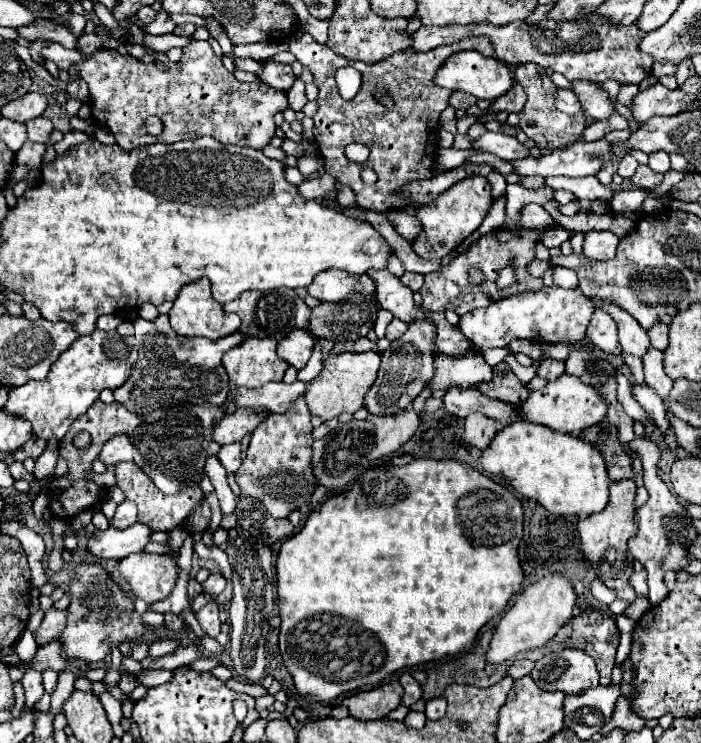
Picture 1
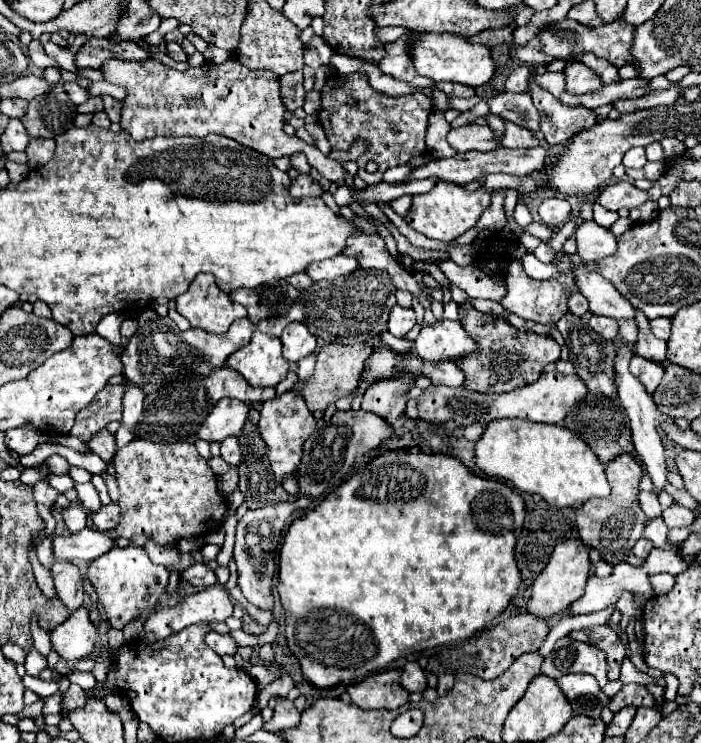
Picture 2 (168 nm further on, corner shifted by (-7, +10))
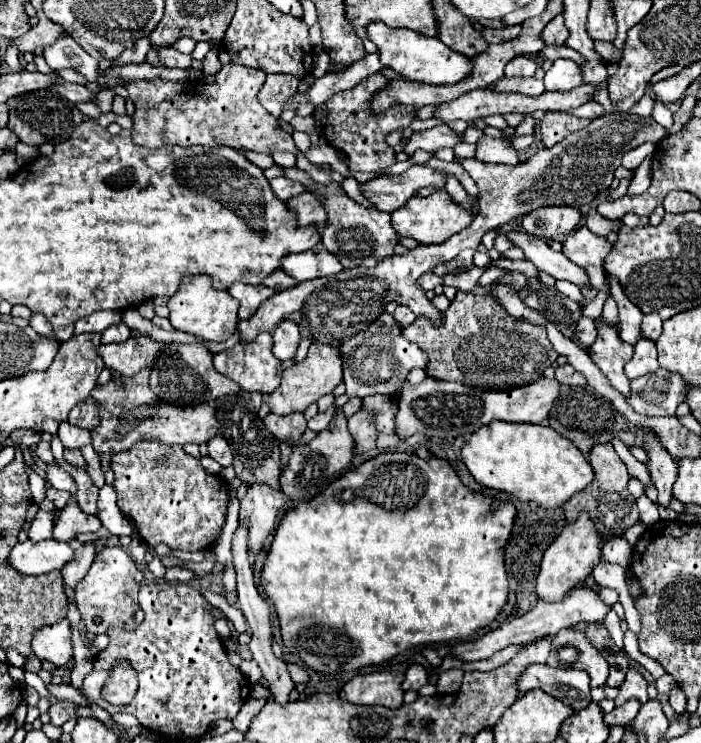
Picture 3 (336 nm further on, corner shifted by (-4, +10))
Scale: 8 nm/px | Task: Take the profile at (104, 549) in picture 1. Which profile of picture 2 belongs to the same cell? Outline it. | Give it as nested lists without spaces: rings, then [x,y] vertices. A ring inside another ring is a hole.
[[[84,528],[70,536],[54,536],[52,552],[56,562],[92,562],[112,548],[112,536],[108,532],[96,532]]]

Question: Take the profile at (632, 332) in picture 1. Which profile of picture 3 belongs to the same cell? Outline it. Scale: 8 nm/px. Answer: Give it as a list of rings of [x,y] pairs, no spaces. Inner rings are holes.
[[[507,232],[507,236],[511,238],[511,242],[515,246],[523,248],[525,258],[531,260],[539,268],[539,272],[545,272],[545,274],[553,276],[555,280],[563,278],[567,282],[573,282],[579,288],[581,286],[593,288],[589,284],[589,276],[585,276],[585,270],[577,268],[577,264],[573,264],[563,252],[551,250],[547,240],[541,240],[537,236],[525,234],[525,232]]]

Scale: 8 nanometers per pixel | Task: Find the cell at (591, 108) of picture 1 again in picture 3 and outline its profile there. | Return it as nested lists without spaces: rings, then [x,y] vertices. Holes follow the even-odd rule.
[[[555,60],[553,66],[545,72],[545,88],[547,90],[559,90],[569,92],[577,86],[581,86],[581,68],[573,60]]]

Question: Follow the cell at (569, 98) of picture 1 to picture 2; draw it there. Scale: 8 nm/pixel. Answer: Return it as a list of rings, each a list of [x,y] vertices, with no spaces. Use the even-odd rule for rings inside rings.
[[[548,72],[542,76],[536,76],[536,84],[550,92],[552,96],[560,96],[564,92],[564,74],[562,72]]]

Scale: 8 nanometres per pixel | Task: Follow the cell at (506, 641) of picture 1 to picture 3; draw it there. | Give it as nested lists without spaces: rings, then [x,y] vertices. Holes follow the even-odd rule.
[[[581,512],[577,522],[567,524],[563,528],[563,532],[557,536],[557,540],[545,550],[543,560],[541,560],[541,570],[537,574],[537,596],[541,600],[551,600],[551,602],[561,602],[565,600],[565,596],[581,586],[585,582],[585,578],[593,572],[593,568],[601,562],[601,550],[599,550],[599,536],[597,530],[589,518],[587,512]]]

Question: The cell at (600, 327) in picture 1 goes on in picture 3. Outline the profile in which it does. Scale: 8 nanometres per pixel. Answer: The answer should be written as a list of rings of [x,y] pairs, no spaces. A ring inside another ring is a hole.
[[[583,316],[583,318],[577,322],[575,336],[581,340],[581,344],[591,346],[591,344],[593,344],[593,340],[597,338],[597,326],[595,326],[595,320],[591,320],[591,318],[585,318],[585,316]]]

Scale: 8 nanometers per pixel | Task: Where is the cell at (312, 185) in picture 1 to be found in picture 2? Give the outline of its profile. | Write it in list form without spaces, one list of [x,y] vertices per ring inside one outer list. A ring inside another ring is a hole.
[[[306,174],[296,176],[290,184],[290,194],[294,198],[318,198],[318,196],[322,196],[322,192],[324,192],[322,186]]]

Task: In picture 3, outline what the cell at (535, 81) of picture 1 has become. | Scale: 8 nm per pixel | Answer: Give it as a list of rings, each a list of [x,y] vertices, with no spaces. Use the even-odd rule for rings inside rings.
[[[547,112],[539,122],[539,134],[541,134],[543,144],[551,148],[557,142],[561,142],[565,136],[569,136],[571,132],[577,132],[577,130],[589,126],[589,122],[591,120],[577,118],[567,112]]]

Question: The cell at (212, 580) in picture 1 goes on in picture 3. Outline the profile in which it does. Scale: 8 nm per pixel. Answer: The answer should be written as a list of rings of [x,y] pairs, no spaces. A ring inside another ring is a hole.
[[[167,568],[165,572],[165,580],[167,582],[175,582],[175,584],[181,584],[181,582],[191,582],[195,576],[193,570],[189,568]]]

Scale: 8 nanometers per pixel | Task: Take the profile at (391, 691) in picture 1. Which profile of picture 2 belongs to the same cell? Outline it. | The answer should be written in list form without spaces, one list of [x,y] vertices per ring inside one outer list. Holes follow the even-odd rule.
[[[400,668],[372,674],[358,684],[350,684],[348,694],[352,702],[364,710],[398,710],[408,702],[408,690],[402,688],[400,674]]]

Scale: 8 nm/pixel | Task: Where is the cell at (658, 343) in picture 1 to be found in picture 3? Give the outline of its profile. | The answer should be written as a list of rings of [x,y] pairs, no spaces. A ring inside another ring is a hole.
[[[647,314],[647,316],[643,316],[643,324],[641,324],[641,330],[643,330],[643,336],[645,338],[649,338],[649,340],[657,340],[659,336],[661,336],[661,328],[663,326],[663,320],[661,320],[661,316],[657,316],[657,314]]]

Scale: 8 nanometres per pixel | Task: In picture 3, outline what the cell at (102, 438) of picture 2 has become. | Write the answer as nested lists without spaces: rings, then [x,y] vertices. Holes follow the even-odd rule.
[[[63,422],[59,426],[59,440],[63,442],[65,450],[79,450],[87,444],[91,444],[91,432],[89,430],[83,430],[79,426],[73,426],[69,422]]]

